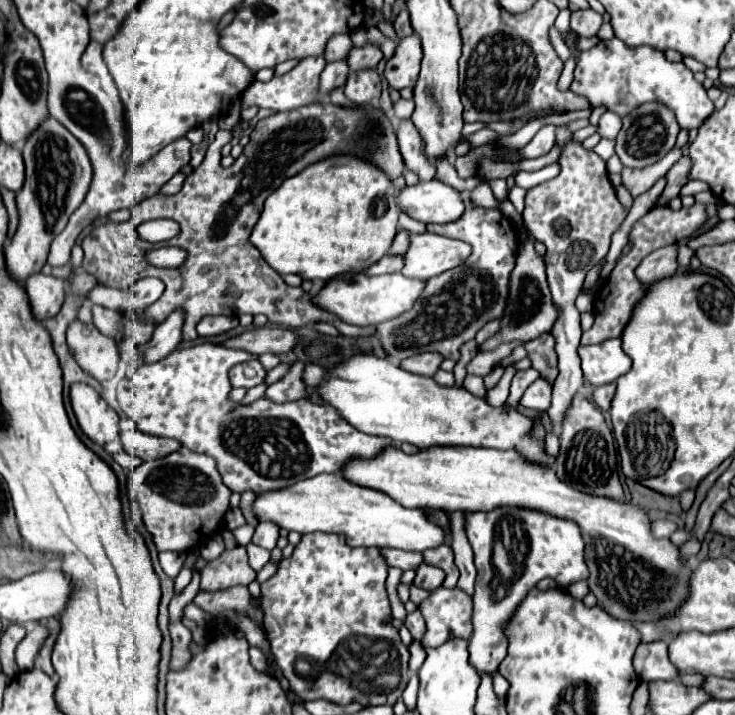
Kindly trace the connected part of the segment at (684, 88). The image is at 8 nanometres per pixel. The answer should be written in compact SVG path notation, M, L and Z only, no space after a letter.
M619 38L601 40L591 50L579 54L569 90L585 96L591 108L605 106L619 116L629 114L629 110L635 110L635 106L645 102L665 102L665 106L675 112L681 130L699 128L713 112L713 102L707 98L703 84L693 78L693 72L685 68L683 62L667 62L663 52L649 46L627 48Z

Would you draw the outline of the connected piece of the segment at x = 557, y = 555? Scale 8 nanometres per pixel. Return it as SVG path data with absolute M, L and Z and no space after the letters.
M499 508L493 512L473 512L467 514L467 536L475 552L475 566L477 566L477 582L475 582L475 596L473 596L473 636L469 640L469 662L479 672L493 672L505 658L507 642L505 642L505 622L509 622L509 614L521 604L521 598L529 594L543 578L553 578L559 586L567 588L573 582L587 580L589 572L583 560L583 538L579 528L569 520L559 520L541 512L529 512L519 508Z

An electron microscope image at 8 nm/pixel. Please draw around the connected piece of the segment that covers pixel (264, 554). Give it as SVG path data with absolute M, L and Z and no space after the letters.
M247 544L245 548L247 548L247 552L249 552L249 566L251 566L255 572L259 572L259 570L269 562L269 558L271 558L271 552L265 550L265 548L261 548L261 546Z

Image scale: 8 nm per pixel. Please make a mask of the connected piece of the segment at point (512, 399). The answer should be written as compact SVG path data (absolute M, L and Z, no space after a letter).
M533 368L517 370L515 376L513 376L513 380L511 380L511 394L509 394L509 398L507 398L507 404L509 404L509 406L517 406L517 404L519 404L519 398L521 398L523 392L525 392L525 388L527 388L531 382L535 382L539 376L541 376L541 374L539 374L537 370L533 370Z

